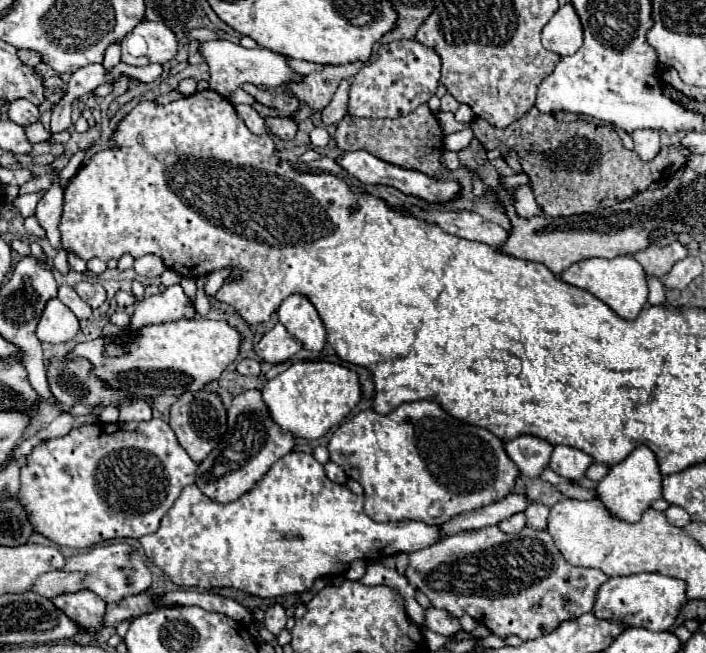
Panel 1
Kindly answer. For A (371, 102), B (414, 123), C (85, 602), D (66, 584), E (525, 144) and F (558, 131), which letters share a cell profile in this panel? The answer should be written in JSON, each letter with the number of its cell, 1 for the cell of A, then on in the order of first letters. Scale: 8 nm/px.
{"A":1,"B":2,"C":3,"D":4,"E":5,"F":5}

